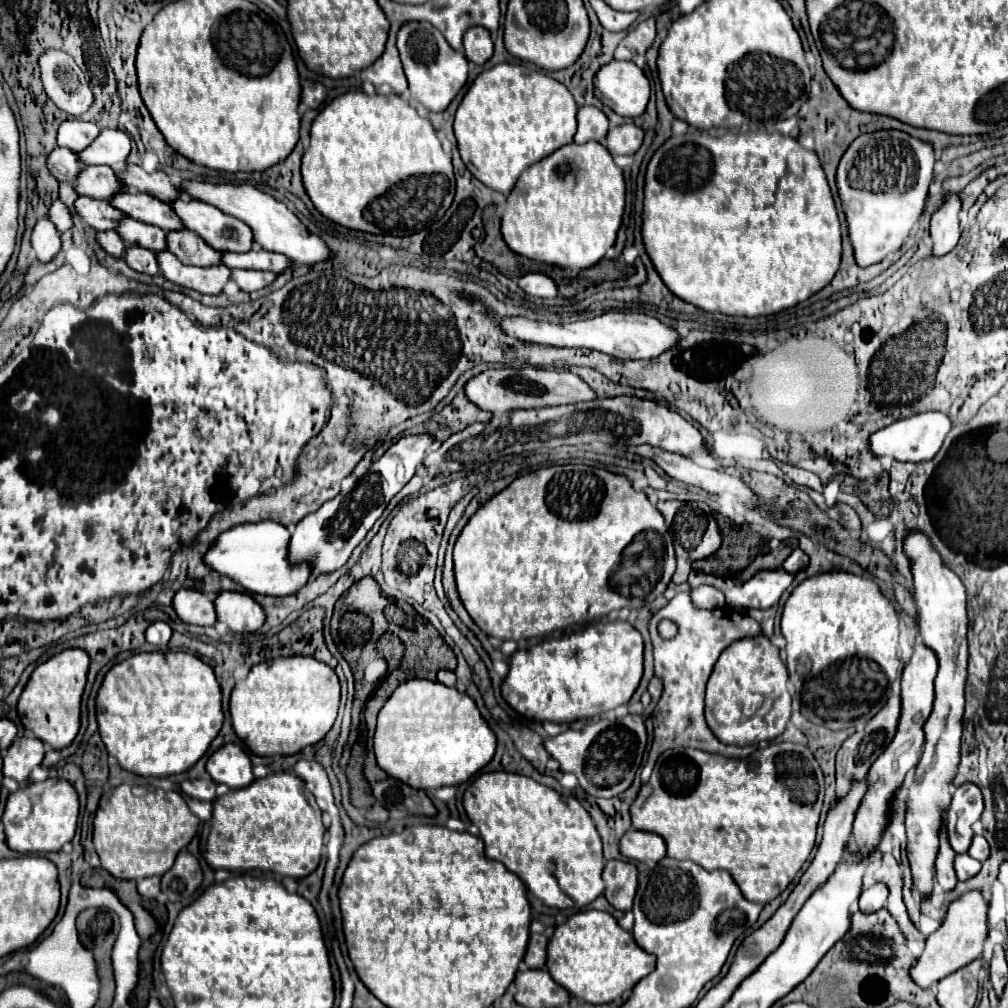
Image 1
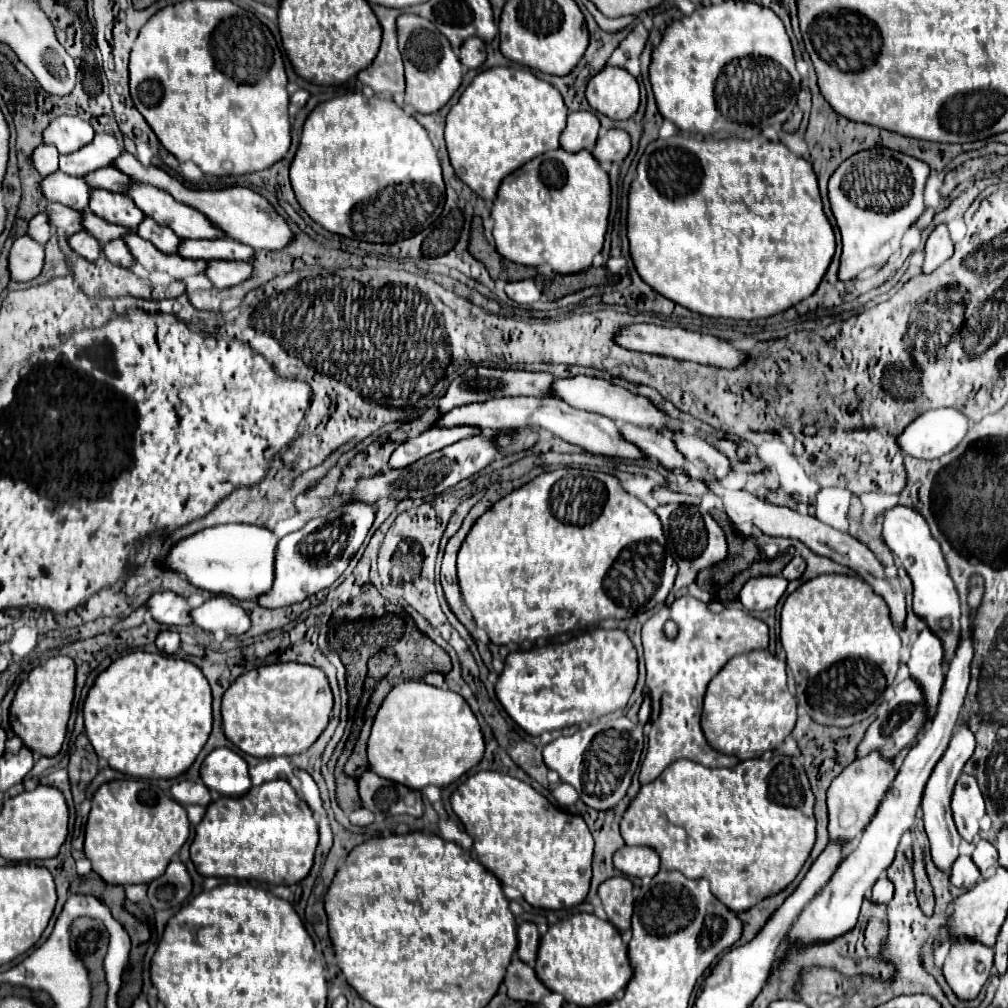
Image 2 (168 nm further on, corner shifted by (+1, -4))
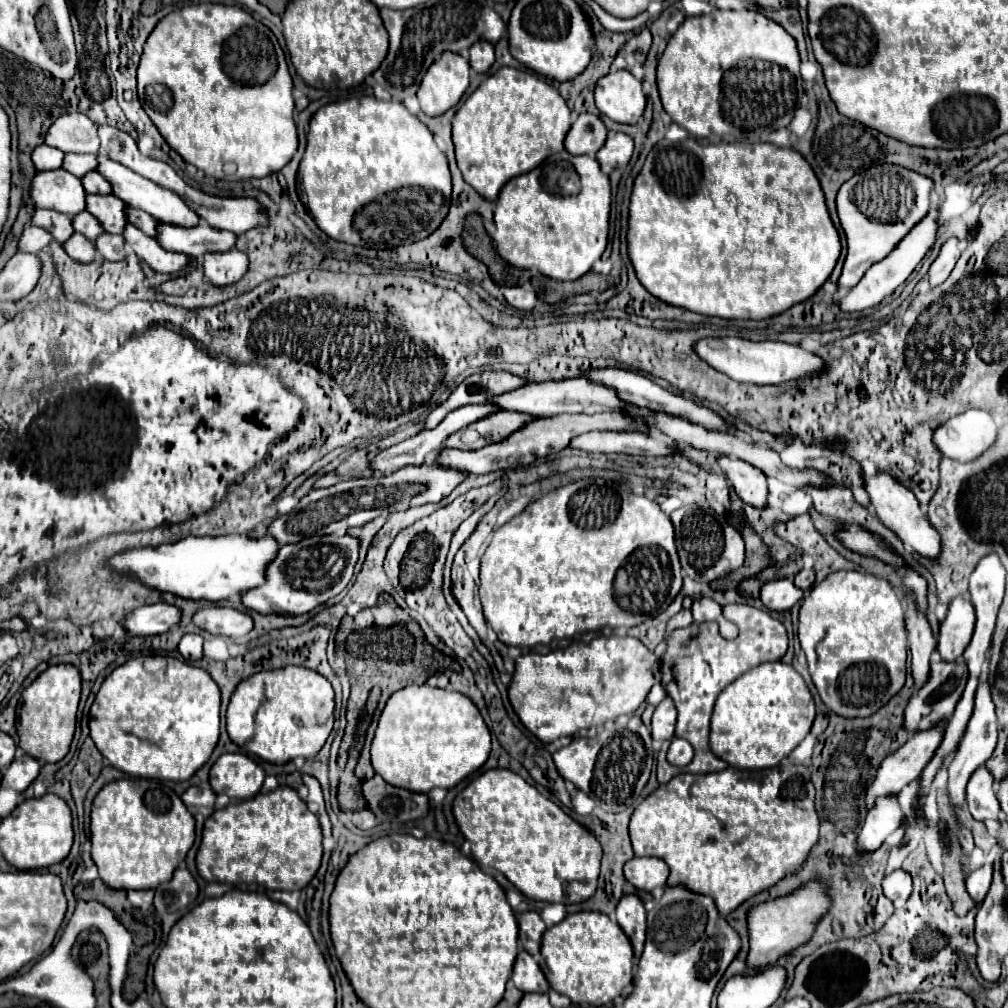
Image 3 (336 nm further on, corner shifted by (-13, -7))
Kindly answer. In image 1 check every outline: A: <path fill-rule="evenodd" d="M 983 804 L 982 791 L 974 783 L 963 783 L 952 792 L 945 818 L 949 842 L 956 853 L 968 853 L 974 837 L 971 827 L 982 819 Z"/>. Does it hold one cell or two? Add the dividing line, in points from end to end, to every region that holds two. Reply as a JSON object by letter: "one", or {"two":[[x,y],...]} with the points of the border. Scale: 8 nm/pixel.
{"A":"one"}

